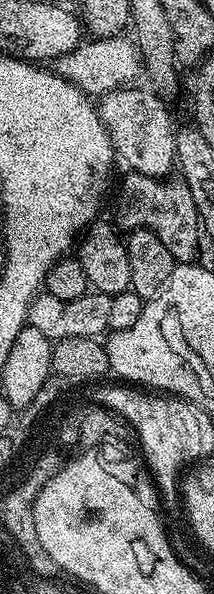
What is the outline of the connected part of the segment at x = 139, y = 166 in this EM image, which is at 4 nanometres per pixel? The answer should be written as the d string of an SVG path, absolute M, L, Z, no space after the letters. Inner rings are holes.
M125 86L116 88L99 97L98 111L100 121L110 134L113 153L128 163L127 167L134 172L147 176L167 177L168 172L177 167L176 133L177 125L172 125L172 116L168 113L168 104L156 92Z

